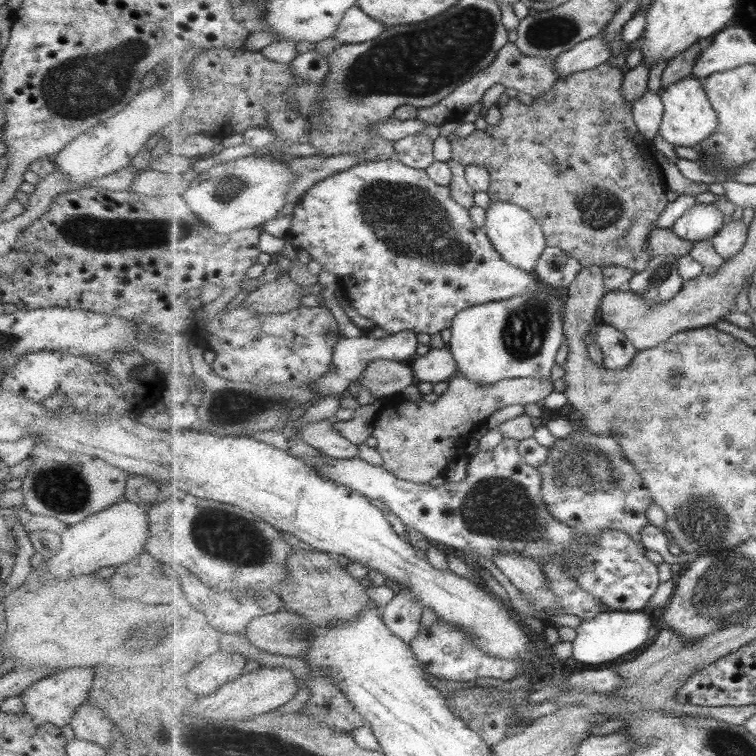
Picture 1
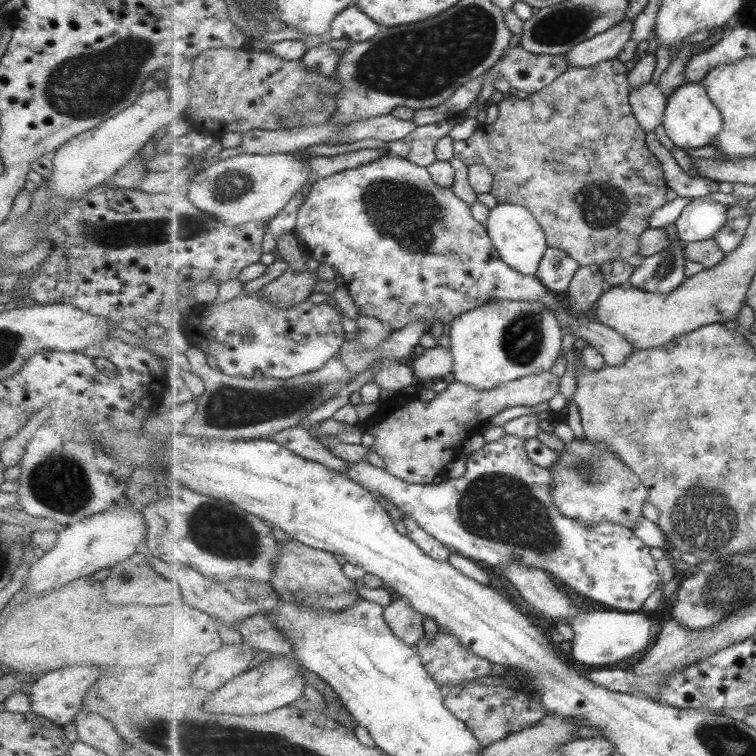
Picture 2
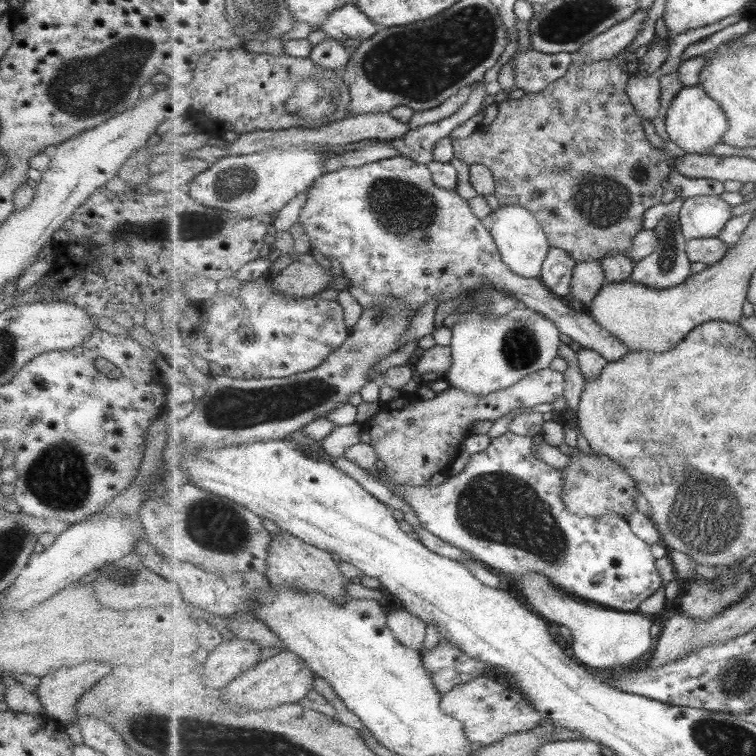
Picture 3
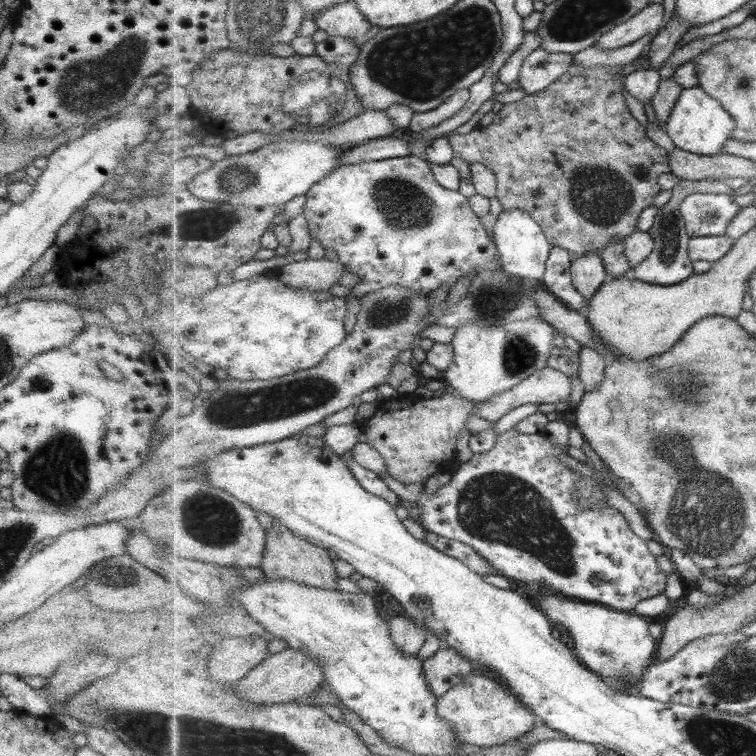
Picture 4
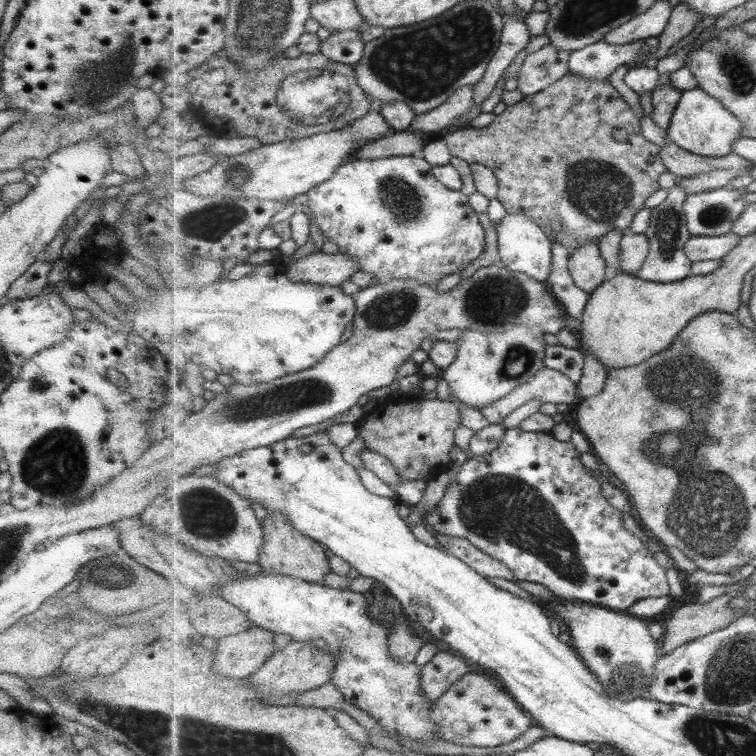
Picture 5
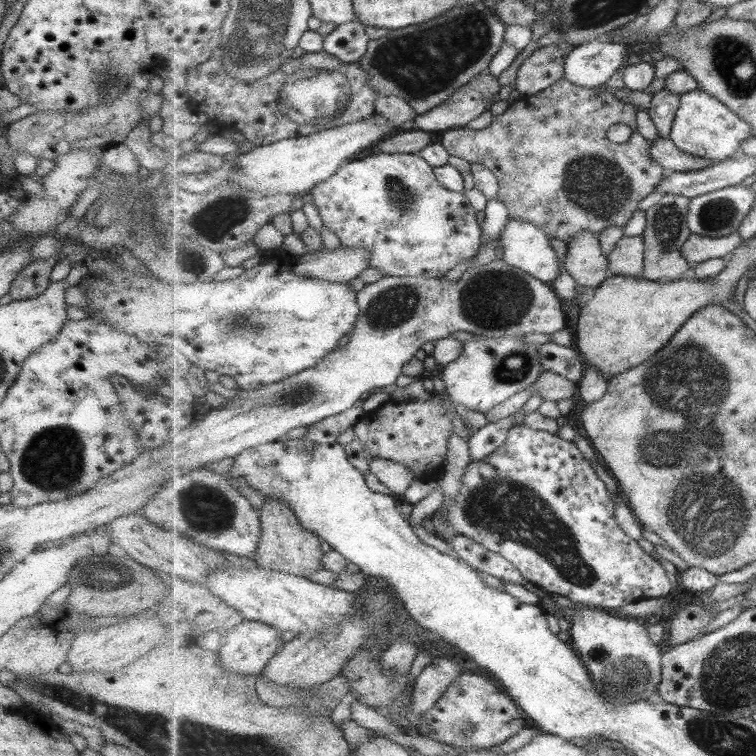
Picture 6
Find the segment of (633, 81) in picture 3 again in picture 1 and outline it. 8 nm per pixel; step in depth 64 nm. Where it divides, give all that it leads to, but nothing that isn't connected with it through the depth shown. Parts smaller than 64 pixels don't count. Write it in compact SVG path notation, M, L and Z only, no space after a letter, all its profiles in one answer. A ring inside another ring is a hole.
M660 90L657 93L647 91L634 102L632 109L640 131L651 142L657 134L660 134L662 120L664 119L662 92Z

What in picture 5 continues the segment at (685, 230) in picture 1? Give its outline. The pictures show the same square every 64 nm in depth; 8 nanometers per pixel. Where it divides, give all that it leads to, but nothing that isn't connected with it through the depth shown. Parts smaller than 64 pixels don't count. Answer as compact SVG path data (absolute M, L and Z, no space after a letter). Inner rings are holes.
M729 187L718 188L712 191L690 194L684 202L687 214L688 228L694 236L723 236L733 231L735 222L743 216L748 204L743 199L743 193Z

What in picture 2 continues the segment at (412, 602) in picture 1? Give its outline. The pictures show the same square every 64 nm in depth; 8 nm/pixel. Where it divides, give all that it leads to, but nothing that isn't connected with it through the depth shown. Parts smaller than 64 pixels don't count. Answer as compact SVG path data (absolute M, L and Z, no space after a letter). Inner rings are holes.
M405 597L384 607L384 617L398 637L416 649L416 644L425 638L423 615Z

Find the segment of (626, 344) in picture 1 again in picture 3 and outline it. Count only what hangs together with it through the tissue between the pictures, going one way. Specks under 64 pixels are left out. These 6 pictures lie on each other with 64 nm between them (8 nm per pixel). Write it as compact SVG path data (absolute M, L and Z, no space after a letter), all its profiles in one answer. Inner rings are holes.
M401 154L360 167L345 167L316 178L308 190L308 201L303 207L300 222L317 253L335 260L342 265L343 275L351 286L348 291L363 310L383 307L385 297L404 298L409 307L417 312L431 301L460 301L452 312L467 313L473 305L473 294L485 283L495 286L501 293L517 297L523 306L532 308L549 317L563 334L578 342L582 347L599 352L609 363L616 365L629 352L630 348L602 327L588 311L583 311L559 298L546 288L539 278L525 278L513 272L503 261L490 230L471 212L467 199L453 189L441 188L433 180L427 164Z

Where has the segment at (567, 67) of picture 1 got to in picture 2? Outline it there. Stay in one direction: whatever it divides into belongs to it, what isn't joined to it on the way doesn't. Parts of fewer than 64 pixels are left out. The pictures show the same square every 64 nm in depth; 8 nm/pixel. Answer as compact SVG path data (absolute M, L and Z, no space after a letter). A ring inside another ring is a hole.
M623 21L609 31L578 44L566 54L566 63L571 66L595 66L617 58L621 48L629 42L633 21Z

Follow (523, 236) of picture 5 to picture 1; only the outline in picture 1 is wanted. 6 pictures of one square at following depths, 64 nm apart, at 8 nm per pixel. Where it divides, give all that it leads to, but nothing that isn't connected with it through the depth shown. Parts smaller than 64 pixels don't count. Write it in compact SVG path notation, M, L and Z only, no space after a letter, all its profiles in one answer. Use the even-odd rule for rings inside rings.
M491 200L485 214L486 223L483 230L504 260L517 268L524 269L525 272L534 273L539 258L543 255L545 248L548 248L548 242L544 228L538 224L535 217L532 217L532 213L517 204Z

